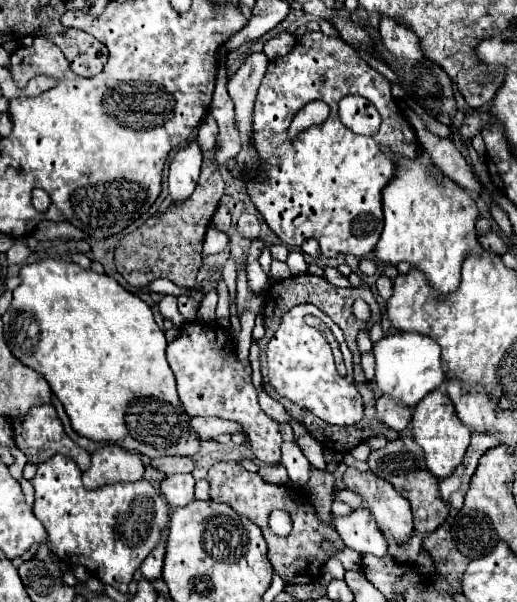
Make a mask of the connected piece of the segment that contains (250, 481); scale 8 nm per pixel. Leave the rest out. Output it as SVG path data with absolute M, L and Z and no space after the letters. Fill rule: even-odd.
M218 462L210 468L206 480L210 482L210 498L216 502L224 502L232 506L238 514L248 516L264 534L264 540L268 544L268 560L272 562L274 570L282 576L288 584L310 584L320 578L320 568L326 562L326 554L322 550L322 542L330 538L340 550L344 544L340 542L336 530L324 526L308 500L308 494L304 494L300 488L286 488L264 482L258 474L248 472L238 462ZM272 510L286 510L292 518L292 532L290 536L276 536L268 530L268 516Z

